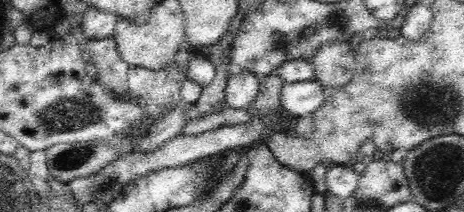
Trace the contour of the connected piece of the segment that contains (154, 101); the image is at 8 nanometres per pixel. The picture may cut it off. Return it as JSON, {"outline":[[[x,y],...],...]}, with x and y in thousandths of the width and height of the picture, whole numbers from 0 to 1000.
{"outline":[[[373,288],[338,335],[280,311],[274,373],[282,472],[317,519],[323,552],[334,561],[356,514],[392,486],[388,420],[403,354],[384,297]]]}

